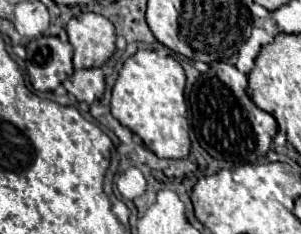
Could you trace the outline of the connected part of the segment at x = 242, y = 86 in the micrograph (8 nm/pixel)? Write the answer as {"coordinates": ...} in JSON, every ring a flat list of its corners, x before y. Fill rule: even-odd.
{"coordinates":[[217,62,211,64,209,72,201,74,191,88,189,108,193,130,199,144,217,160,227,160,233,164,259,162,277,134,277,122,271,114,259,110,247,96,247,76,235,66]]}

